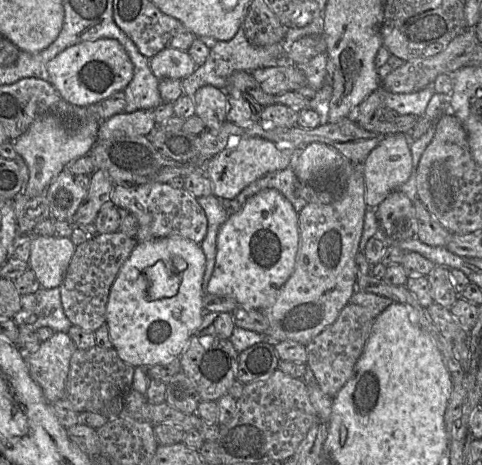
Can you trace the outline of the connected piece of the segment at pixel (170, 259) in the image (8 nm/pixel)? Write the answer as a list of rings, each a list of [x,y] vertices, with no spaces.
[[[184,237],[137,243],[111,286],[106,307],[109,337],[123,361],[137,367],[180,358],[204,315],[201,286],[205,265],[200,245]]]

